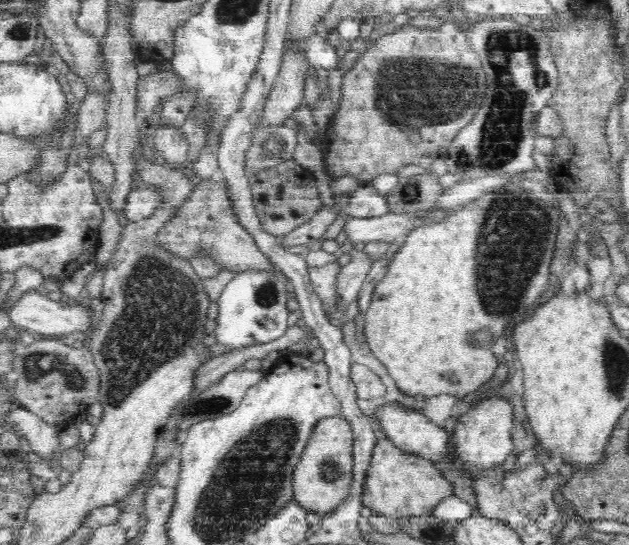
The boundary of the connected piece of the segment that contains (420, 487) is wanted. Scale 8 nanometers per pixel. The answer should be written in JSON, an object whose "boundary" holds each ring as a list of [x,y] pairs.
{"boundary":[[[379,438],[372,452],[368,475],[364,477],[364,507],[368,507],[375,514],[407,519],[408,516],[431,515],[443,499],[452,496],[454,488],[431,461],[403,452],[388,438]]]}

